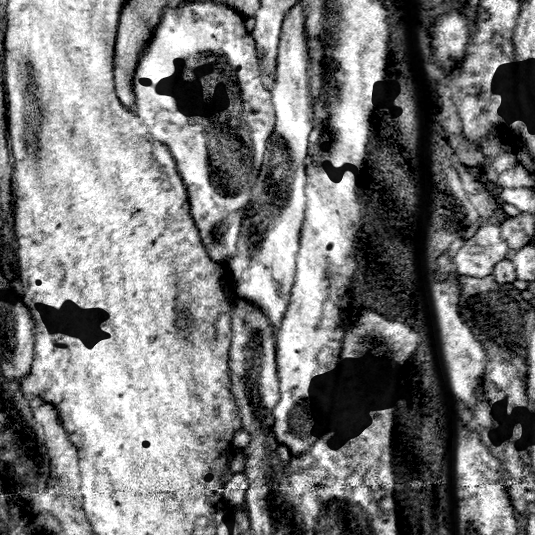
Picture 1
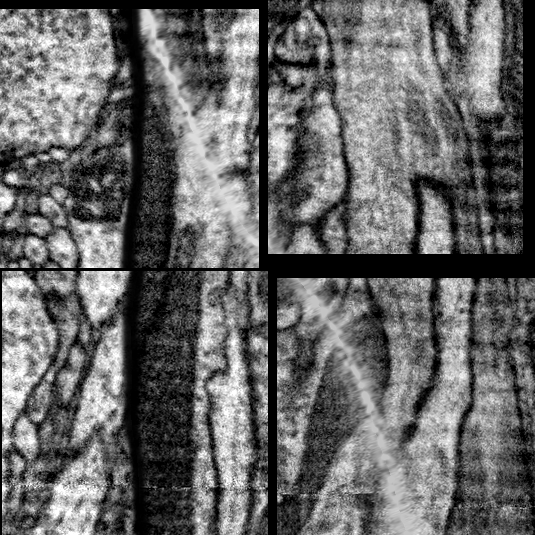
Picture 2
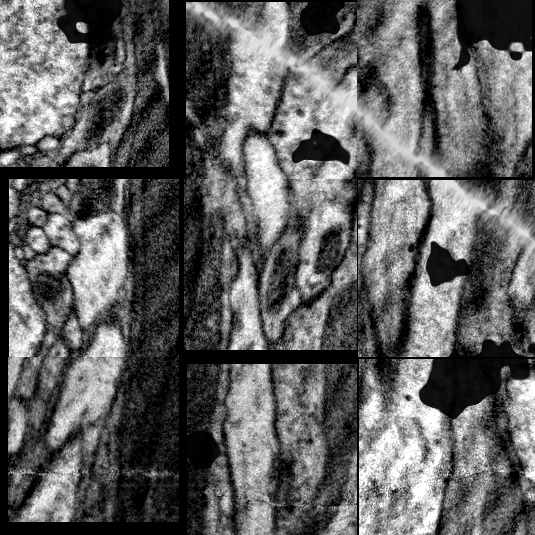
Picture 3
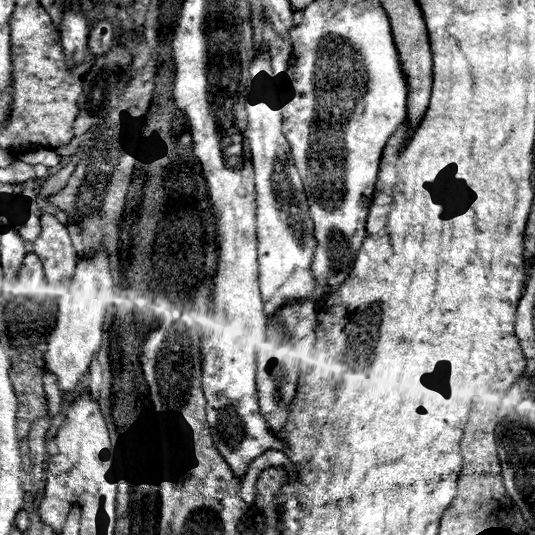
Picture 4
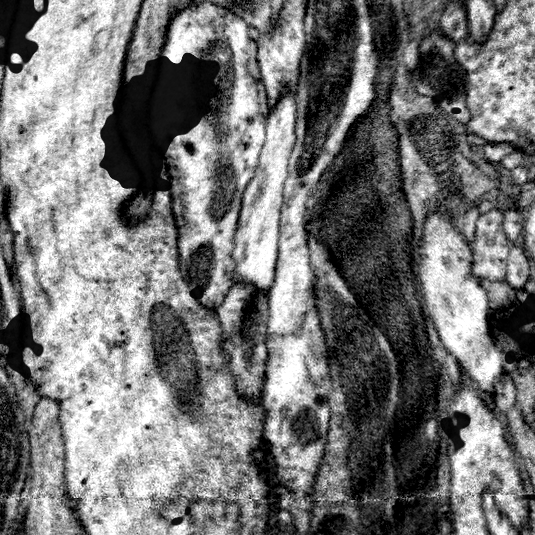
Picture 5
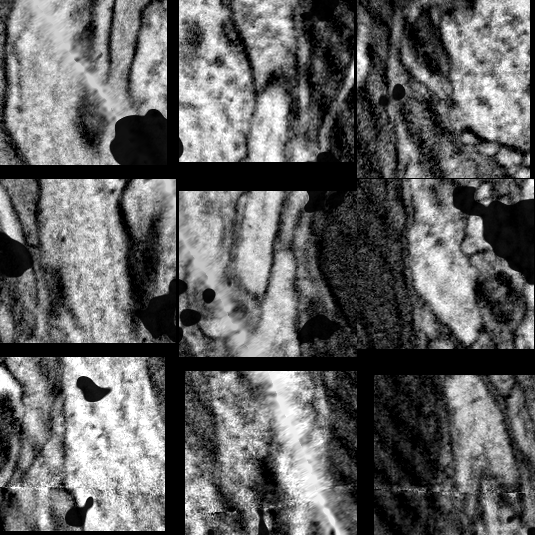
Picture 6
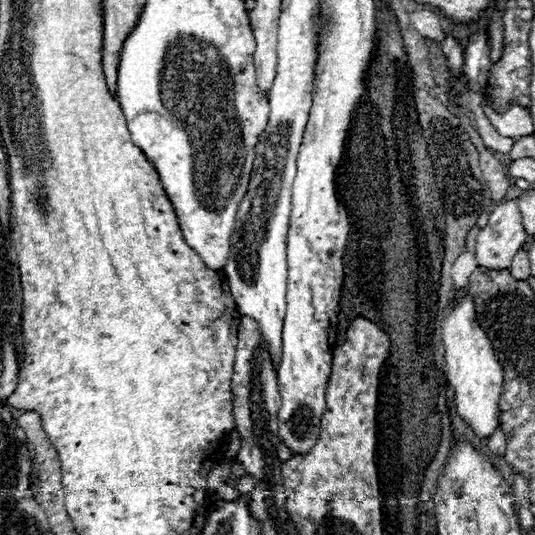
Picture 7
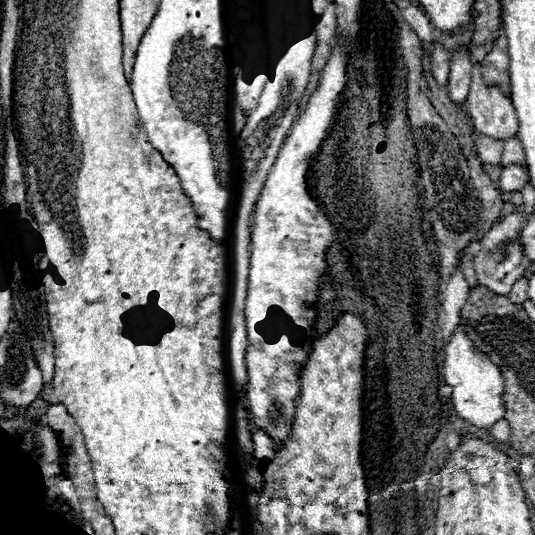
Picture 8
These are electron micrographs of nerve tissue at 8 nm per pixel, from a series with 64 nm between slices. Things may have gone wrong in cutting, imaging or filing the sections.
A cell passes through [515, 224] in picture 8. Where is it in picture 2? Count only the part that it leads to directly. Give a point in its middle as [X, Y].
[62, 252]

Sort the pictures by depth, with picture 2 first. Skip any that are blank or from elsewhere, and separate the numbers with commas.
2, 3, 6, 5, 4, 1, 7, 8

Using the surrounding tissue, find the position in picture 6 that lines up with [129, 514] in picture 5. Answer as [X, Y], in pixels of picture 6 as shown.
[115, 506]

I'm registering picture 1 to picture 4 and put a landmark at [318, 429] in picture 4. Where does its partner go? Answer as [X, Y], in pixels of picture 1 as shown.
[214, 419]

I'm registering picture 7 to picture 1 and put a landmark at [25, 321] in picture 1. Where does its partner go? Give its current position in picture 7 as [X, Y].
[17, 329]

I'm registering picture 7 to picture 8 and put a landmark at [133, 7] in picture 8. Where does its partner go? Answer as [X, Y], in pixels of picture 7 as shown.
[116, 3]

